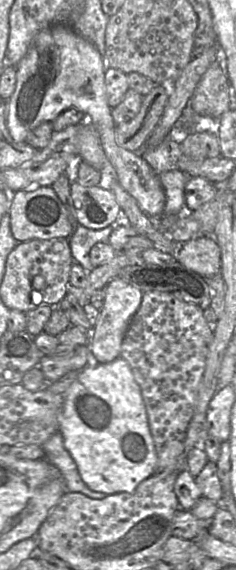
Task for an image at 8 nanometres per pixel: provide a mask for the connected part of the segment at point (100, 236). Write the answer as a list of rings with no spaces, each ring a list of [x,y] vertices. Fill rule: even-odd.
[[[81,224],[76,225],[72,235],[68,238],[73,260],[90,272],[95,269],[96,267],[90,260],[90,250],[99,242],[108,243],[115,225],[112,224],[99,230],[89,229]]]

